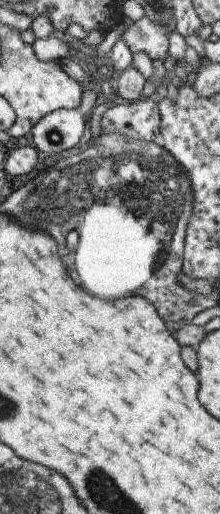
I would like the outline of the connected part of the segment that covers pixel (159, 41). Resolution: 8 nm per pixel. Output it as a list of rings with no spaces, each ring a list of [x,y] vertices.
[[[147,17],[140,24],[132,23],[121,35],[131,53],[144,51],[151,61],[159,58],[166,61],[168,50],[168,33],[163,25],[155,26]]]

